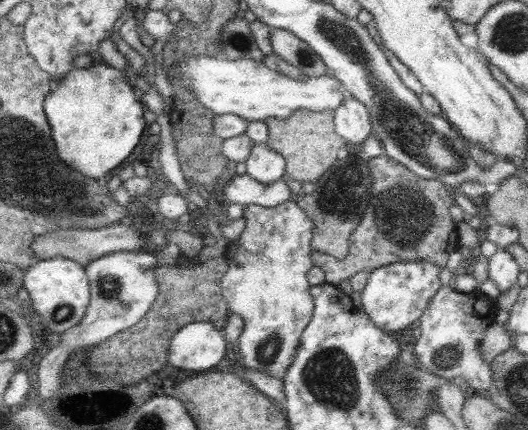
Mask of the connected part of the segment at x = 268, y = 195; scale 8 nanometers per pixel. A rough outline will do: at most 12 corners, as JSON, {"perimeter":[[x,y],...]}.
{"perimeter":[[247,172],[220,199],[272,208],[292,198],[287,178],[262,183]]}

